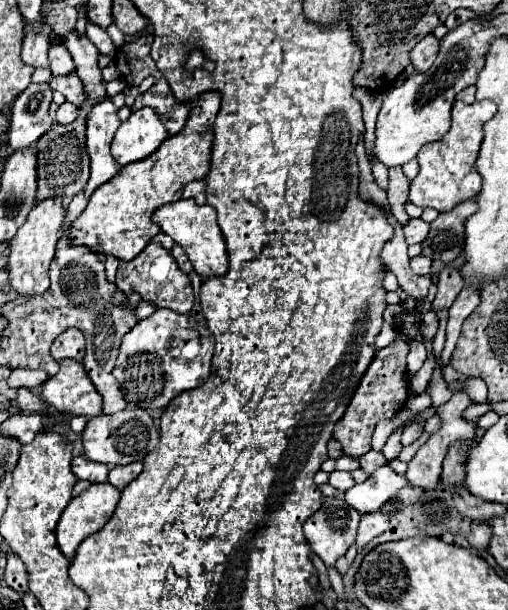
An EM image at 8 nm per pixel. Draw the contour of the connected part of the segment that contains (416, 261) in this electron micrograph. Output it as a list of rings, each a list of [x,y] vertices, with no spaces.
[[[423,255],[411,259],[411,269],[413,269],[415,275],[427,275],[429,267],[431,267],[431,261],[427,257],[423,257]]]

